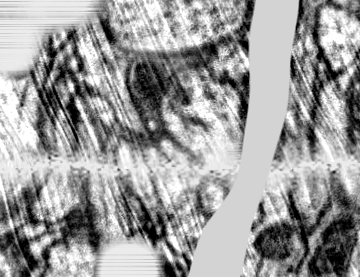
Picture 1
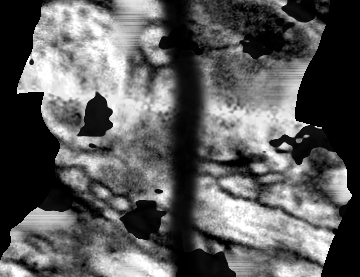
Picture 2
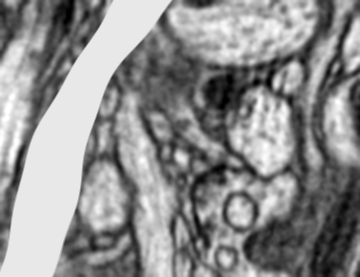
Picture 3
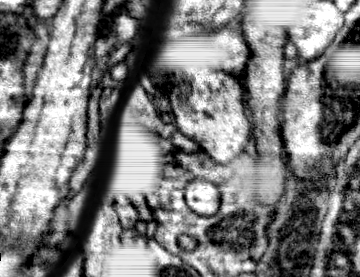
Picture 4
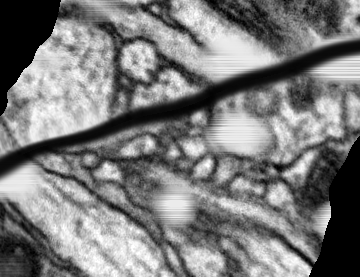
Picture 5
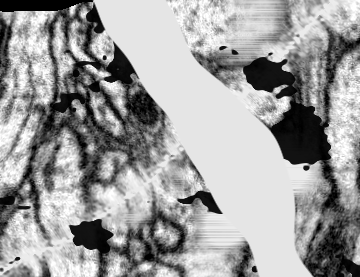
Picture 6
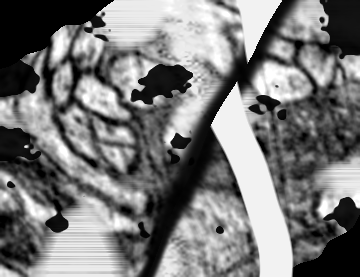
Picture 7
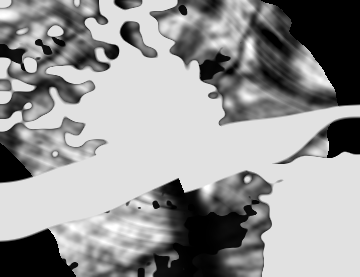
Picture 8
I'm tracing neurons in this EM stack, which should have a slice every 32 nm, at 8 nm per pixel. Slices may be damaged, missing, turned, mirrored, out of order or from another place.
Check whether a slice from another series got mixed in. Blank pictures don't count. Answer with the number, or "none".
7

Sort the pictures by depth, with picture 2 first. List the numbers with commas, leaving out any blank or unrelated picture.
2, 3, 4, 1, 5, 8, 6

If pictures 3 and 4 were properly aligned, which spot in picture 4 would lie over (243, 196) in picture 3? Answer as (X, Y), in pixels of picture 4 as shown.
(205, 182)

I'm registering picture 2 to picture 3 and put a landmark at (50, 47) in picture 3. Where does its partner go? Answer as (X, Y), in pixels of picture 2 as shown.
(110, 230)

